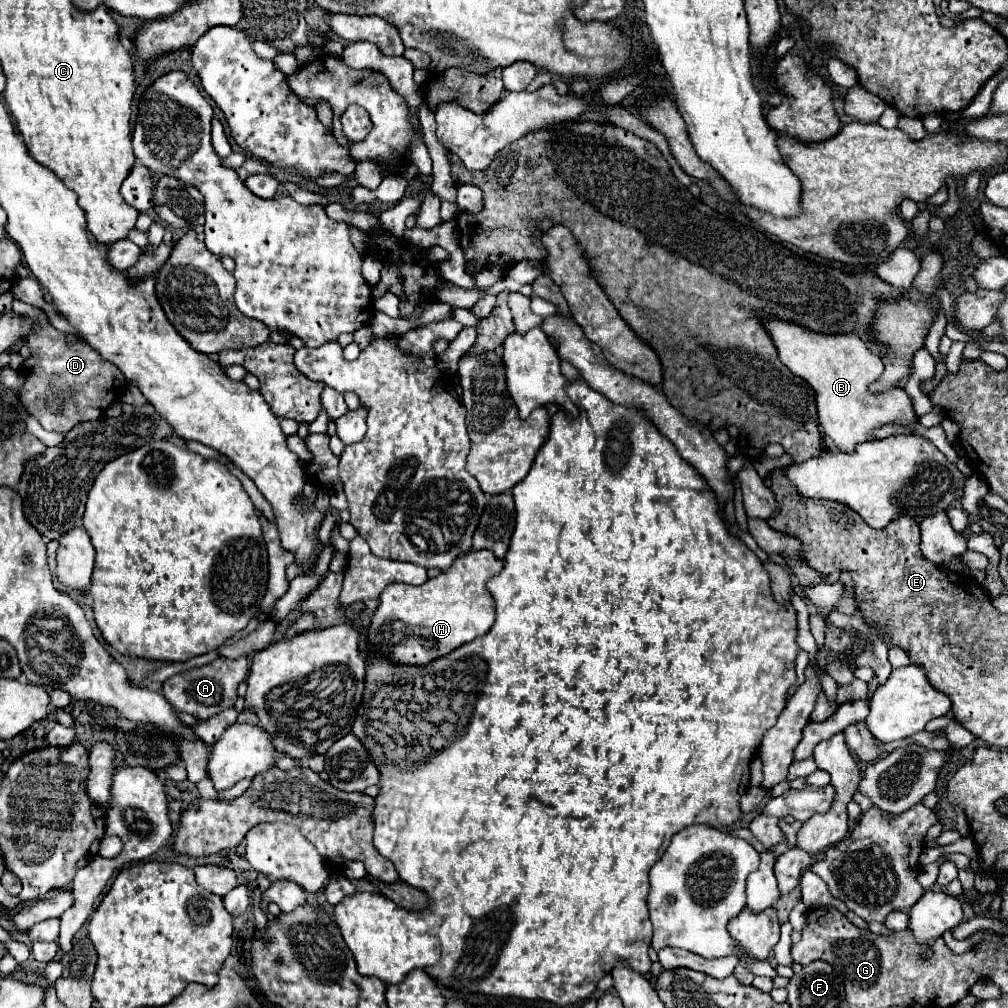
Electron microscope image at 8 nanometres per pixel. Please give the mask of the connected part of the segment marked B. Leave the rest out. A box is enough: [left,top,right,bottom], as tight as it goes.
[754,310,914,452]

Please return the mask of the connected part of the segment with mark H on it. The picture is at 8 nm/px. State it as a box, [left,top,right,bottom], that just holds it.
[368,550,504,664]

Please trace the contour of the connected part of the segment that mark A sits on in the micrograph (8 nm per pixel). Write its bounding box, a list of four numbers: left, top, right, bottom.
[162,656,250,720]

